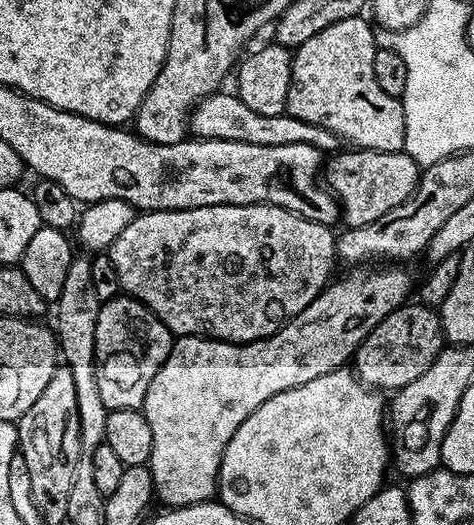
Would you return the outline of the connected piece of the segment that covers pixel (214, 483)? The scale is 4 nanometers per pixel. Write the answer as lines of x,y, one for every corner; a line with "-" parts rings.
387,264
384,267
384,270
375,270
379,268
355,268
347,272
351,274
345,275
340,282
338,280
332,281
315,297
313,304
309,304
293,320
286,322
277,333
268,338
262,338
256,342
238,343
220,342
202,336
179,336
172,341
169,356
163,367
157,372
157,376
153,376
153,380
149,384
149,392
145,392
145,400
141,407
143,415
149,420
149,429
153,431
153,452
149,465
155,485
155,498
158,501
163,501
162,505
164,507
192,506
193,504
212,501
219,488
219,469
221,468
221,456
225,452
225,444
229,444
229,440
233,440
233,432
237,432
237,428
241,428
241,424
245,424
245,416
257,412
257,408
261,408
261,404
265,404
265,400
269,400
277,392
285,392
289,388
309,384
309,380
317,380
317,376
325,376
325,372
340,369
346,363
343,361
346,358
348,361
354,355
355,349
365,340
365,336
369,336
369,332
373,332
373,328
377,324
381,324
381,320
385,320
385,316
389,316
389,312
393,312
397,307
408,301
407,293
411,290
410,272
402,270
404,267
399,264

